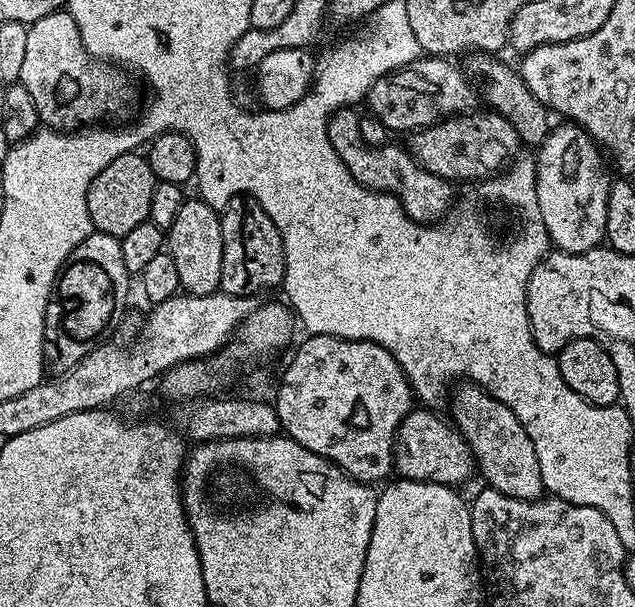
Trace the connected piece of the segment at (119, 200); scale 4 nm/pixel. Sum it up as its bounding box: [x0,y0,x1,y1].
[86,152,155,239]

